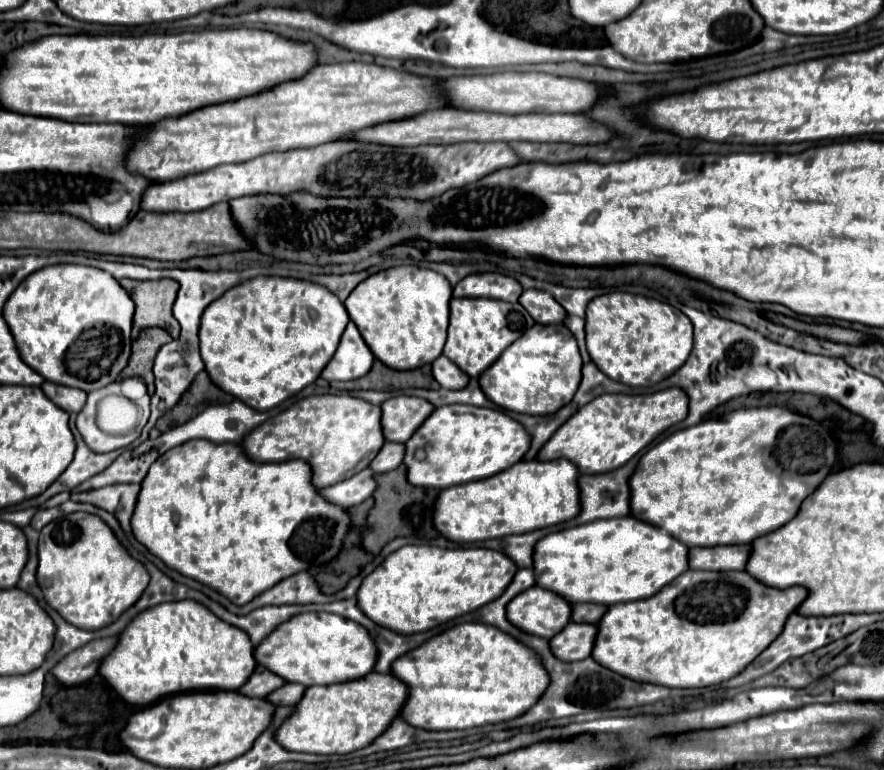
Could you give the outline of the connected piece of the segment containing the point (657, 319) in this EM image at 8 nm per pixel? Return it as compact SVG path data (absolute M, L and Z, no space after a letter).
M628 292L594 298L586 310L586 348L608 378L628 386L654 386L674 374L690 356L694 326L678 308Z

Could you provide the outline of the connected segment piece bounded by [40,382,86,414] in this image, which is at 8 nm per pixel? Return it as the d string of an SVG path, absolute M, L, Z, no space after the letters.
M44 382L40 388L44 390L44 394L52 402L56 402L56 406L60 406L66 412L78 414L84 408L86 392L82 392L82 390L68 388L68 386L60 386L60 384L54 384L54 382Z

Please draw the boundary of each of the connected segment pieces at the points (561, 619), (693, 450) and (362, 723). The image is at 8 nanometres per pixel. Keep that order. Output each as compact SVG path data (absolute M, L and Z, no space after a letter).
M538 586L520 592L506 606L506 616L516 628L546 640L556 636L570 622L568 614L568 602L564 602L558 594L554 596L548 590L540 590Z
M772 406L772 408L742 408L742 410L734 410L730 414L707 419L706 422L700 422L696 426L678 430L678 432L670 434L666 440L658 442L654 448L650 448L638 460L638 466L636 466L634 474L630 476L630 510L632 510L632 516L636 516L636 518L640 518L640 520L644 520L652 526L664 528L666 532L670 532L674 538L678 538L688 548L692 548L692 546L748 544L754 538L764 536L768 532L774 532L780 526L784 526L786 522L790 522L796 516L802 500L806 496L810 496L818 488L818 484L830 474L834 462L836 462L836 444L834 444L830 432L820 422L816 422L808 416L802 416L802 414L794 414L786 408L778 408L778 406Z
M370 672L358 680L332 684L332 686L310 686L306 688L302 700L294 706L292 714L284 724L274 732L274 740L290 752L308 752L308 754L348 754L358 748L368 746L372 738L380 736L394 716L398 716L406 700L406 686L390 674Z

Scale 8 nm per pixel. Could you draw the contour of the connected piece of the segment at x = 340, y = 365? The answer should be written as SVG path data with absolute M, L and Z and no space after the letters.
M348 322L334 358L328 362L328 366L322 370L320 376L328 382L356 380L370 372L372 362L374 362L374 356L370 348L362 340L358 328L352 322Z

